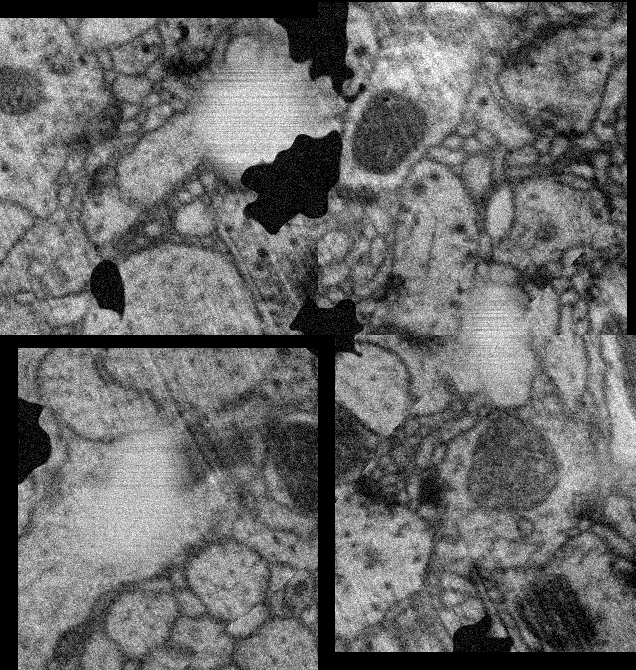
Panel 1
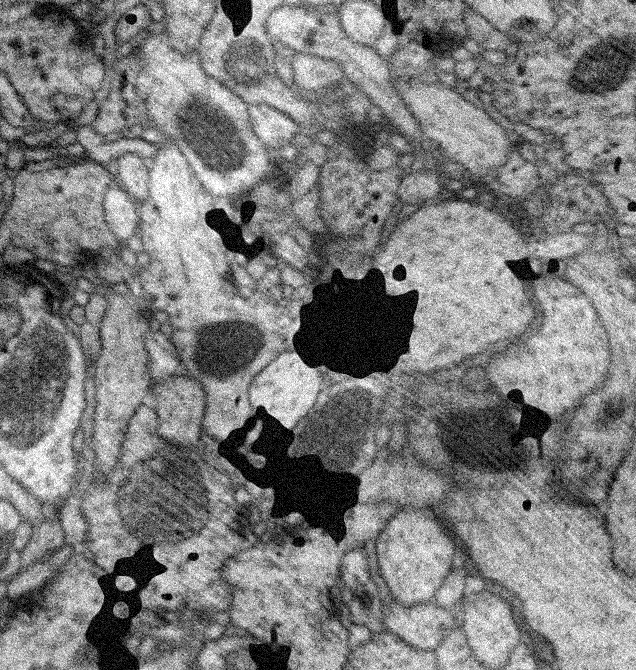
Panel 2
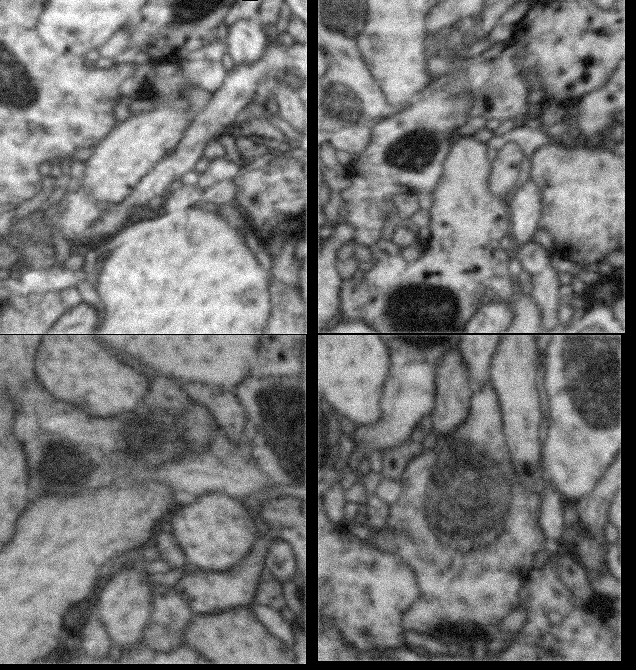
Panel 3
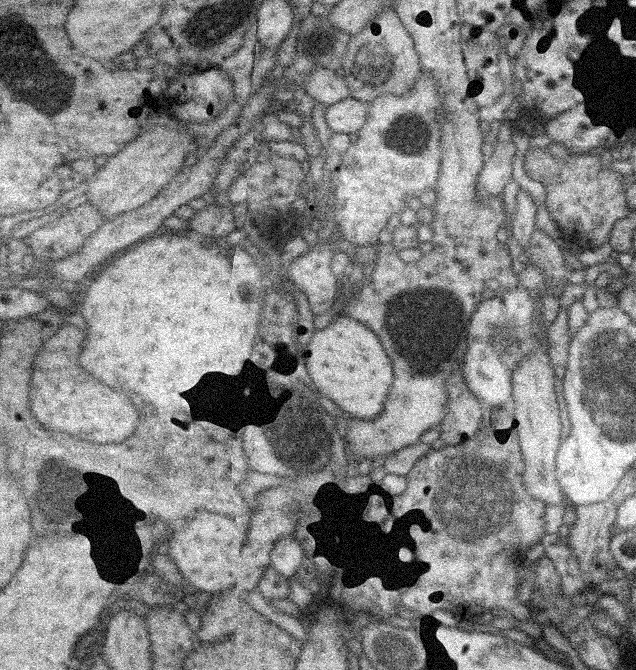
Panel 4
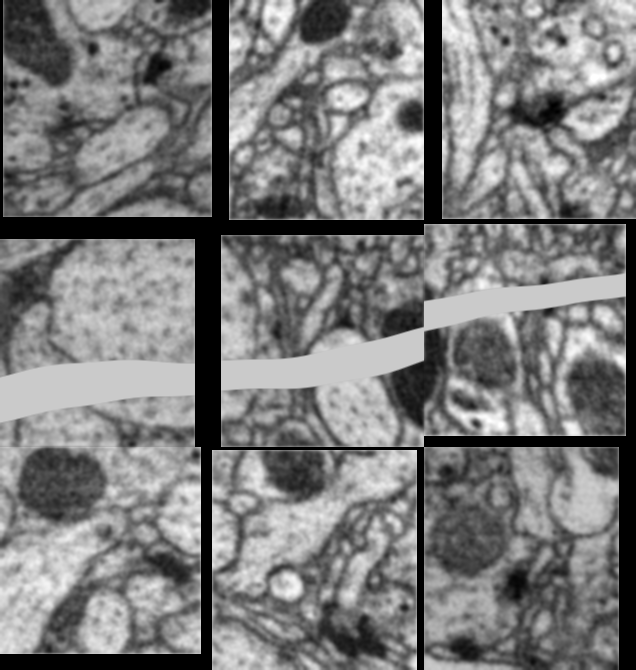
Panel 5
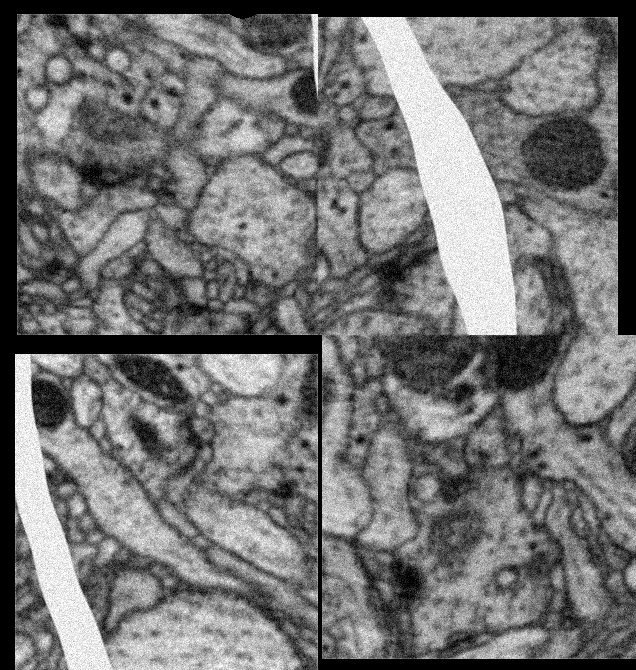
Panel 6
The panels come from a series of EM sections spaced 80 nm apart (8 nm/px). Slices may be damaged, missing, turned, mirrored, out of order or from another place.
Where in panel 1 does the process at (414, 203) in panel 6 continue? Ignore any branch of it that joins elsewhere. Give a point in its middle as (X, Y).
(233, 579)

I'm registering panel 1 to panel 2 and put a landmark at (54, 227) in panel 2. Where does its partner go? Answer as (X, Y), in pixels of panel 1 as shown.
(569, 248)

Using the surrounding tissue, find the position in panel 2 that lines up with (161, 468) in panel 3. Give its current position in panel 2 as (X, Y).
(478, 478)

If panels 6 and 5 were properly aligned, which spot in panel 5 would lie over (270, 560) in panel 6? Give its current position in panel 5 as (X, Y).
(88, 177)

